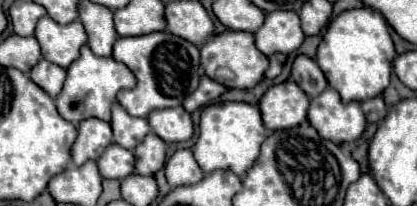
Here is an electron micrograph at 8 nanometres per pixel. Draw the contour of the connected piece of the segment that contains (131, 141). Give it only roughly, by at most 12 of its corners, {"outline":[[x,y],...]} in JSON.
{"outline":[[112,104],[114,142],[134,150],[150,132],[146,118]]}

